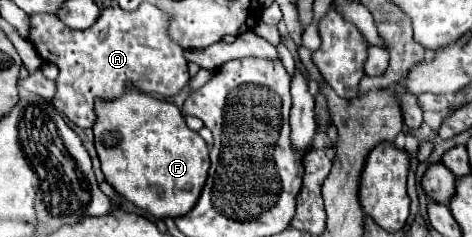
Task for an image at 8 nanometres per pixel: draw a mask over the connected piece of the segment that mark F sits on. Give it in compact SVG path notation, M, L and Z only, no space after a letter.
M135 87L111 101L97 99L95 109L95 149L107 183L157 219L189 213L207 181L209 147L197 131L185 125L181 111L173 103L155 99Z

